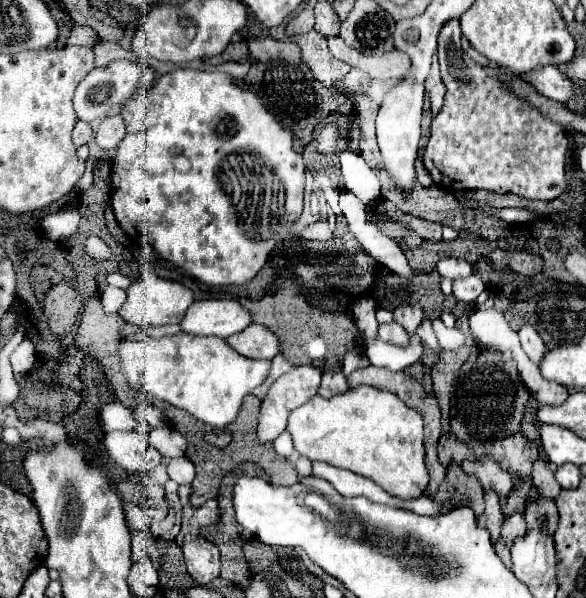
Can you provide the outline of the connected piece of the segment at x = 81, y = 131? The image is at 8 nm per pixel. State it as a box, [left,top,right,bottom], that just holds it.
[72,122,92,146]

